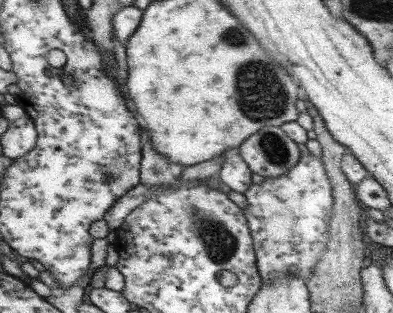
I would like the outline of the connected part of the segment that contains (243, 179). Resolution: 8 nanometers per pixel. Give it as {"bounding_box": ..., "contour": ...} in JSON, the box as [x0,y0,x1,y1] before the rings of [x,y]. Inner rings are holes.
{"bounding_box":[220,148,253,193],"contour":[[[238,148],[225,150],[222,154],[222,167],[220,168],[220,181],[223,181],[232,191],[244,193],[252,185],[253,171],[240,157]]]}

